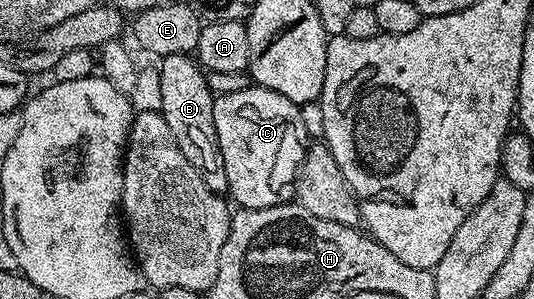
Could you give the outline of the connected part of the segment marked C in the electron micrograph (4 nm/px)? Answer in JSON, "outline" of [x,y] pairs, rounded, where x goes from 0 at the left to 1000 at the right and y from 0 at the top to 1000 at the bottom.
{"outline":[[[470,288],[442,301],[442,314],[403,321],[401,405],[412,515],[419,528],[419,582],[427,595],[429,666],[446,696],[493,696],[545,679],[554,656],[558,562],[569,542],[577,492],[564,358],[539,341],[532,314],[517,314],[517,301]]]}

